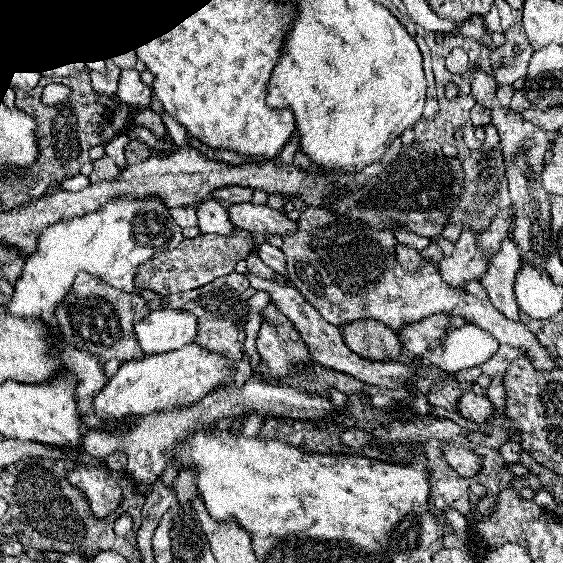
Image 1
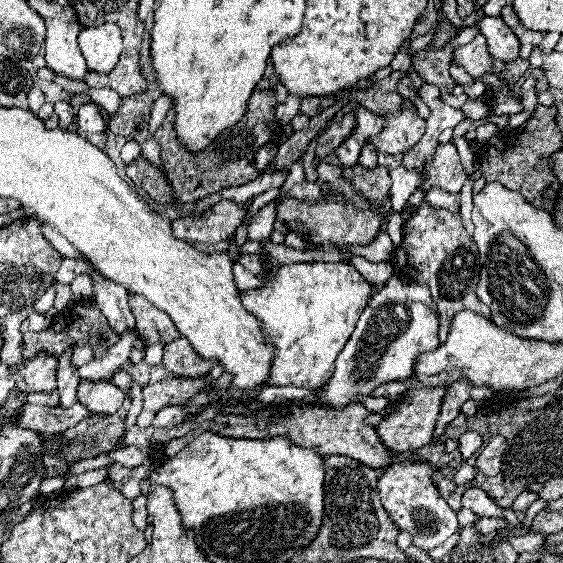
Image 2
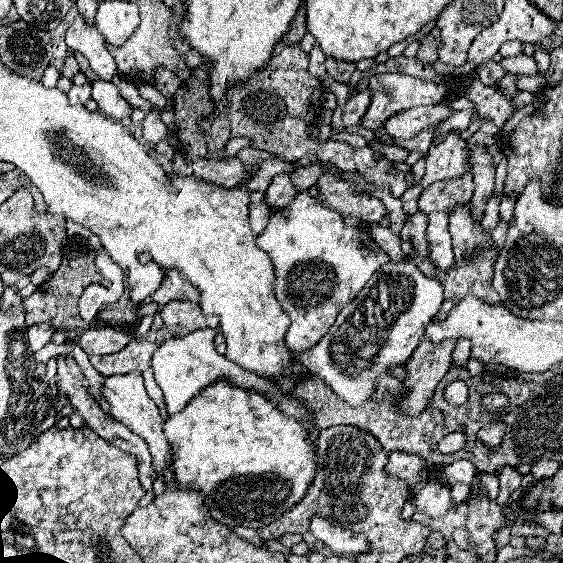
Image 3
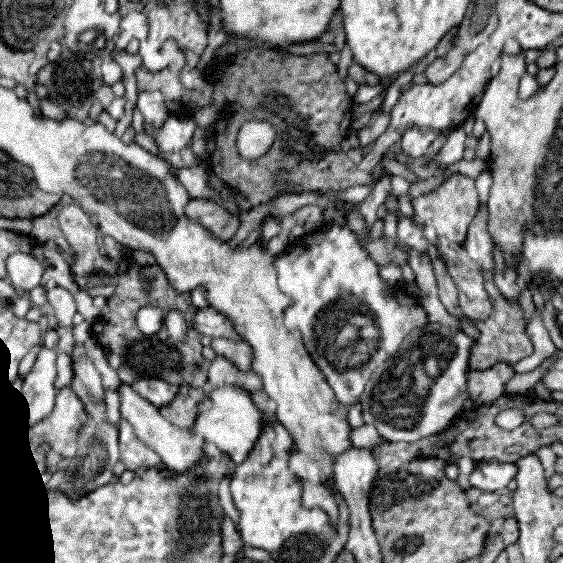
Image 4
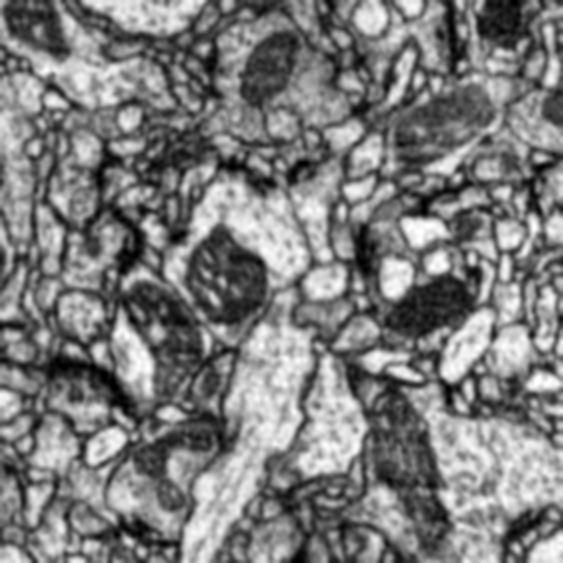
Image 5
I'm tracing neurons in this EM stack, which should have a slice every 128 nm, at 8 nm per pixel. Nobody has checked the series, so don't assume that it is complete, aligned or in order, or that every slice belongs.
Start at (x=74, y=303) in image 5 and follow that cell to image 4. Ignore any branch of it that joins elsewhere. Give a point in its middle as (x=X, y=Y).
(x=487, y=384)

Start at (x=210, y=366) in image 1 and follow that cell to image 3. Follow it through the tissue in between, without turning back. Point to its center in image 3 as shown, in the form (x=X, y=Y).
(x=497, y=338)

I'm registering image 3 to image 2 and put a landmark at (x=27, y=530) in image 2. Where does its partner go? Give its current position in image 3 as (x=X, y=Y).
(x=29, y=476)

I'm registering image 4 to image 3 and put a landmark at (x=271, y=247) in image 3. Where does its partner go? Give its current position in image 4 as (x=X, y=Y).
(x=304, y=293)

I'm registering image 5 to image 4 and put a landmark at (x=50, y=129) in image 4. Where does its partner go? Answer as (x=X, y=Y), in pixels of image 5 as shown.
(x=522, y=59)

